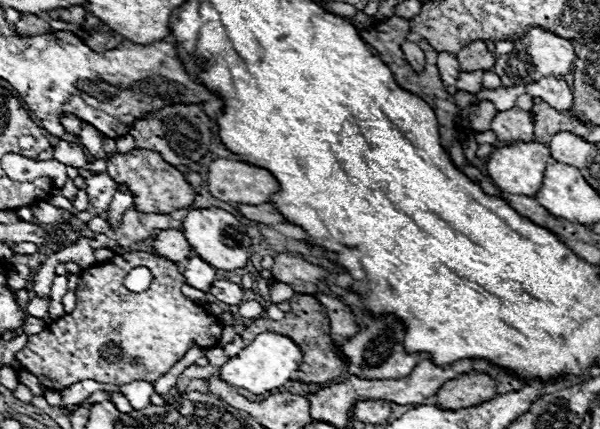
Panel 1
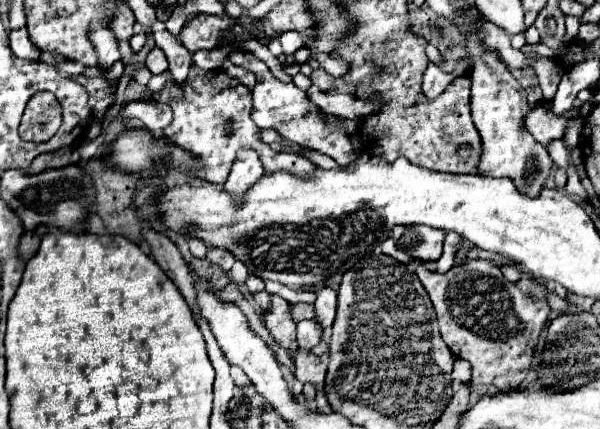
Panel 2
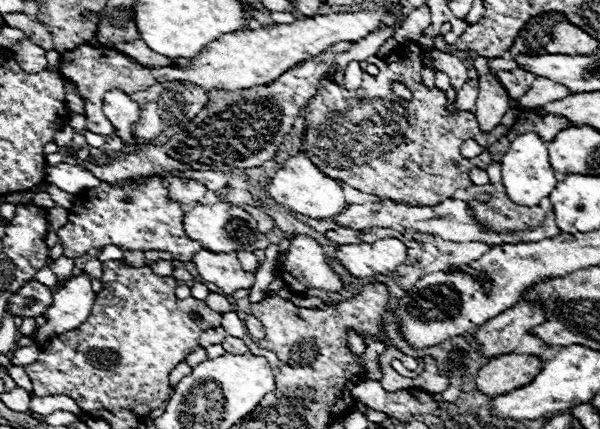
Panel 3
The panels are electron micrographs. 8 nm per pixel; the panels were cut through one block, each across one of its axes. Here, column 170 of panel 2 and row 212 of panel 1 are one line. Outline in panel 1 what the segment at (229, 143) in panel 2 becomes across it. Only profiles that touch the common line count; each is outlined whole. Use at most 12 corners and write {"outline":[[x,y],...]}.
{"outline":[[130,206],[122,226],[112,228],[108,212],[86,222],[126,248],[154,236],[154,230],[182,228],[168,214],[144,214]]}

